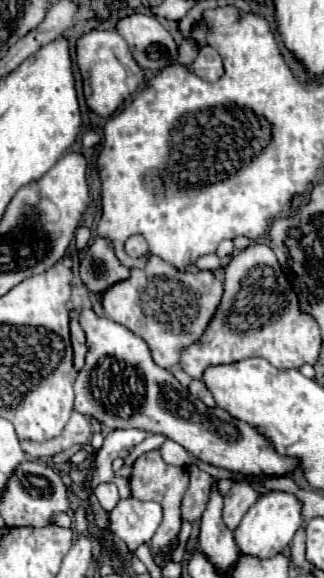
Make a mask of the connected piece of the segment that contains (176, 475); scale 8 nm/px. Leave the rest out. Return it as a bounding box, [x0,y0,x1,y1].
[130,451,188,553]

